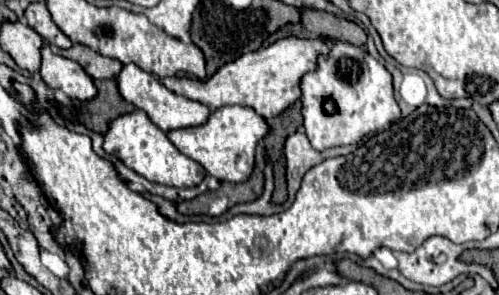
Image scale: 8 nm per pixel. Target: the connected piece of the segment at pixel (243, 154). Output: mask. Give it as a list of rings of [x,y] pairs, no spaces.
[[[224,106],[210,114],[208,122],[196,128],[182,128],[168,132],[168,138],[172,144],[186,154],[188,158],[202,164],[210,176],[222,180],[222,182],[234,182],[242,184],[250,178],[254,170],[254,154],[258,142],[268,134],[266,120],[256,114],[254,108],[242,108],[242,106]]]

